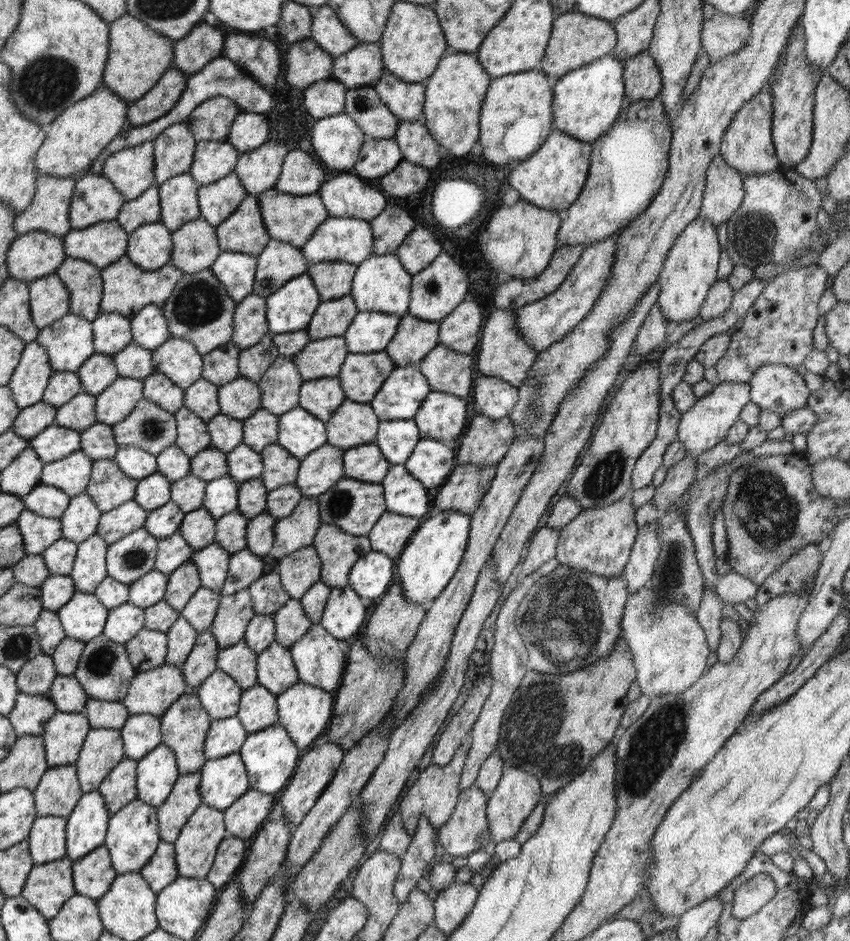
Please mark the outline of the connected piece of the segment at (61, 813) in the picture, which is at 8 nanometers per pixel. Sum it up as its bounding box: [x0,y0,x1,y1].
[33,765,82,819]

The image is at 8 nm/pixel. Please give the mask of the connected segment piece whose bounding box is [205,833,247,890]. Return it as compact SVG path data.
M227 833L220 841L213 865L205 878L218 890L223 889L230 883L240 870L245 859L247 849L244 841L232 833Z

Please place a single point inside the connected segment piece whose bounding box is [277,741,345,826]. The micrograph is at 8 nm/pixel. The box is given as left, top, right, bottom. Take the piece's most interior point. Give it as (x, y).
(316, 768)

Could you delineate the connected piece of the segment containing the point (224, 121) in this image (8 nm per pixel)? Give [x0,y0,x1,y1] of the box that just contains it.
[186,97,241,141]

